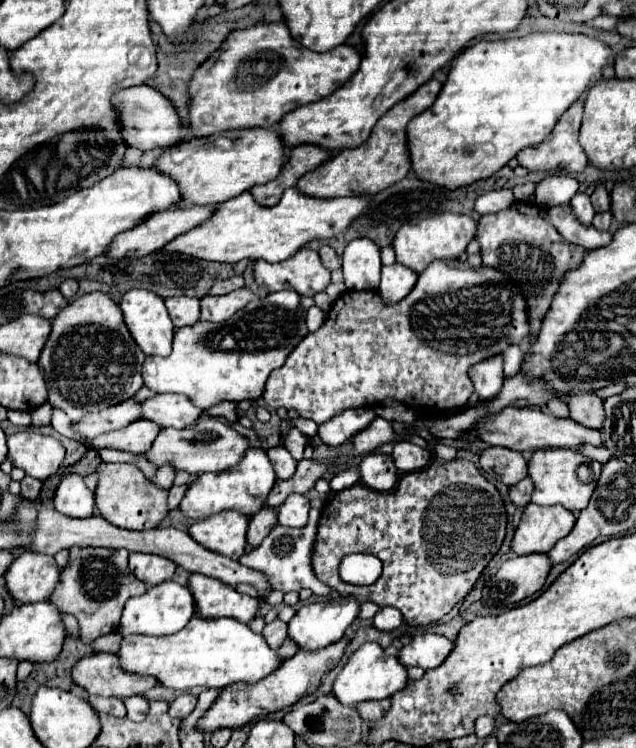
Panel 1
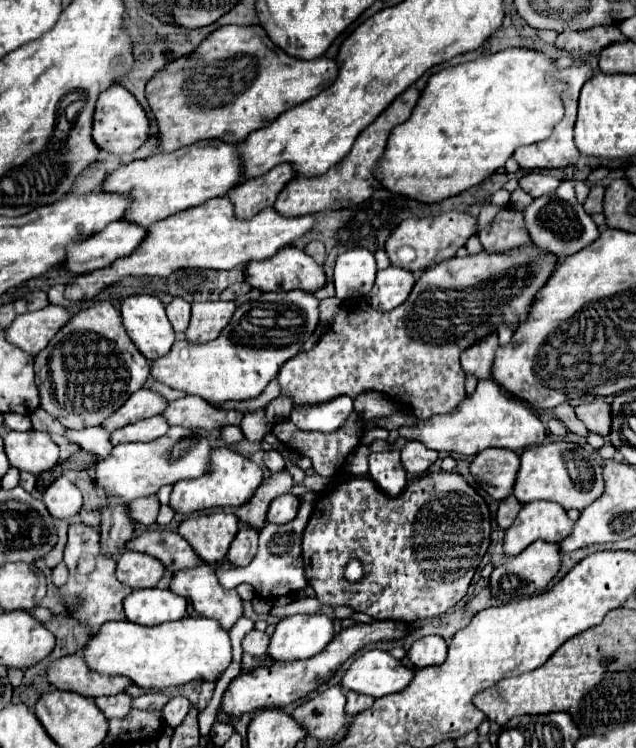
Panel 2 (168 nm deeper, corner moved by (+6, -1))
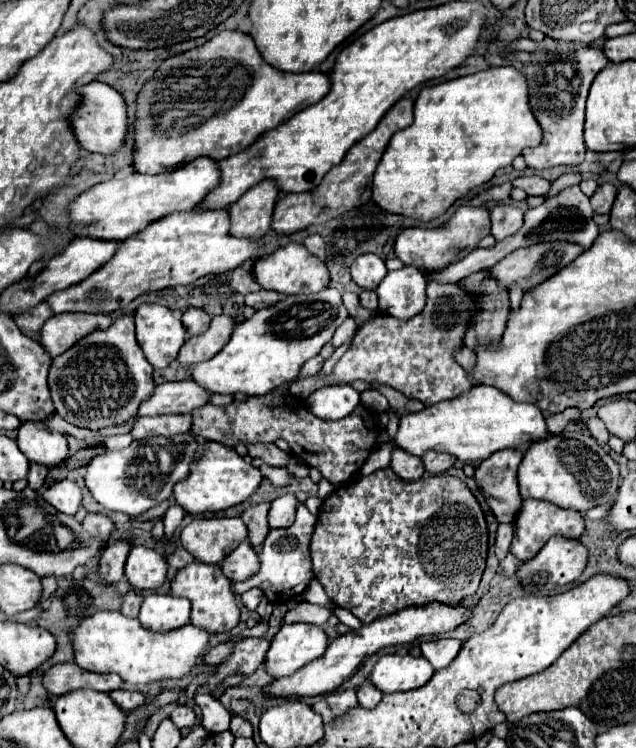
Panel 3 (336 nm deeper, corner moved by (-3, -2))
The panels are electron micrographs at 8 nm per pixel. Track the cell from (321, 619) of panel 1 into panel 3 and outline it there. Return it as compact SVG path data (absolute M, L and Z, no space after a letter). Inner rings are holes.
M284 624L270 642L264 668L272 678L290 676L326 652L328 636L314 624Z

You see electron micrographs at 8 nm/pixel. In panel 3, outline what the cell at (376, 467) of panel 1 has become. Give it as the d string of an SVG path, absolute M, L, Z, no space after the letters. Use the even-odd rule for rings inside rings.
M394 448L390 468L404 480L418 480L426 472L424 464L422 464L422 458L410 456L408 452L402 452L400 448Z

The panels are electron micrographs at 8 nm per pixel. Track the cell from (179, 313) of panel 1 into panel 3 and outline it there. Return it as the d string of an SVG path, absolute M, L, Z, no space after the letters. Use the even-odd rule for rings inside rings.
M188 308L184 314L182 314L182 324L188 332L188 336L196 336L196 334L202 334L208 330L208 324L210 324L210 316L200 310L200 308Z

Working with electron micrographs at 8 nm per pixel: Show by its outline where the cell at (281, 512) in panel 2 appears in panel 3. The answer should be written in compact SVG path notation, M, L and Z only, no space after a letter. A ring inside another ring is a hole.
M286 494L276 498L270 504L270 512L268 512L268 524L270 528L286 528L294 522L294 514L296 514L296 496L294 494Z

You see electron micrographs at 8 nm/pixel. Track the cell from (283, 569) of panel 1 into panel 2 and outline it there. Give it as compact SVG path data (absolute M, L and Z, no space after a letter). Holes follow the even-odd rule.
M301 503L297 517L287 525L271 525L267 523L259 531L259 549L257 555L251 559L245 567L231 567L227 563L217 563L215 573L219 577L219 583L225 589L235 589L241 583L249 583L255 593L263 599L275 599L281 595L289 595L295 591L303 591L309 583L304 572L304 563L301 559L301 535L305 531L305 525L311 518L313 504Z

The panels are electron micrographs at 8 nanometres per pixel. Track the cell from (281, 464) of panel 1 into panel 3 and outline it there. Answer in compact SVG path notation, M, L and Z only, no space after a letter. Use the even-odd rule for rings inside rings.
M250 444L248 454L250 458L260 458L264 464L272 466L286 466L290 460L290 454L282 452L276 444Z

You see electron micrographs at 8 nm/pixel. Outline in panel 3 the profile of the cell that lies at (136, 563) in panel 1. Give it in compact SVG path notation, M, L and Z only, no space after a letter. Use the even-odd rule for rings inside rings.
M132 546L126 560L126 578L136 592L156 590L166 580L166 558L146 546Z

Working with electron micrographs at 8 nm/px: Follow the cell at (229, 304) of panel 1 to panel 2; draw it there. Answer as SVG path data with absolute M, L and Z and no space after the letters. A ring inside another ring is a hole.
M205 301L193 303L191 323L185 331L187 339L193 343L205 343L215 339L221 329L231 321L235 313L233 301Z

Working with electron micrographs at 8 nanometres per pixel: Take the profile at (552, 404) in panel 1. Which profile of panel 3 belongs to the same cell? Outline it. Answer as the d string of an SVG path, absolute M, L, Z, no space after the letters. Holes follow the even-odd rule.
M592 418L592 420L588 420L588 430L592 432L592 436L598 440L598 444L600 446L606 446L606 442L608 442L608 438L610 438L610 432L608 432L608 428L606 428L606 424L600 420L600 418Z

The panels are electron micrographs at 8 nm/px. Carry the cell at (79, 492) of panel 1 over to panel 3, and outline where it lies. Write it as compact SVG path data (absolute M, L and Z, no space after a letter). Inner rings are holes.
M68 478L52 484L42 496L58 512L64 512L64 514L70 514L70 516L76 514L78 506L82 504L82 490L76 486L74 480L68 480Z

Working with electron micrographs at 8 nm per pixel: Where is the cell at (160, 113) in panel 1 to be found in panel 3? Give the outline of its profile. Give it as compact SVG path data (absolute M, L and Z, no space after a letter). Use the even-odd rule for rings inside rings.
M96 80L80 88L80 108L76 108L76 116L72 116L72 132L76 132L76 140L80 140L82 150L98 154L114 154L124 144L126 130L128 130L126 106L122 96L114 88Z

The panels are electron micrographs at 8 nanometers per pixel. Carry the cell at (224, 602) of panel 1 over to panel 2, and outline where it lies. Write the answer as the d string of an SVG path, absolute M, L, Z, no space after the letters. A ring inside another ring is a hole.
M207 565L175 573L169 589L191 601L197 615L217 619L225 629L231 629L243 615L239 593L235 589L223 589L215 579L215 571Z

